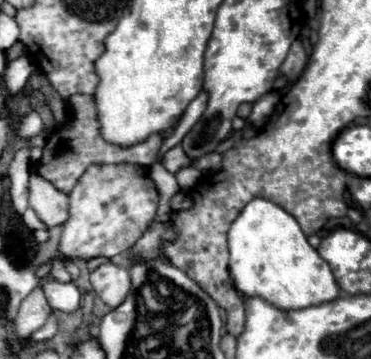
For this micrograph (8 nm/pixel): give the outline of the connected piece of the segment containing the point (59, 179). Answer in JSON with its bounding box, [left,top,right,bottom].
[37,95,163,193]

